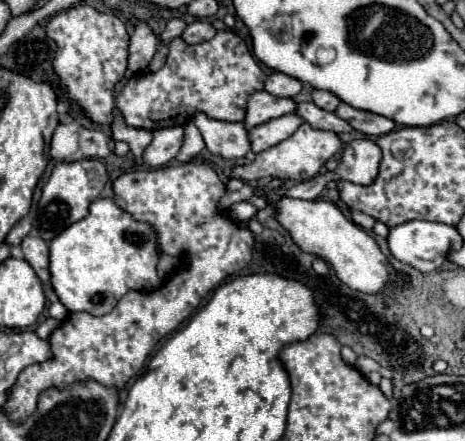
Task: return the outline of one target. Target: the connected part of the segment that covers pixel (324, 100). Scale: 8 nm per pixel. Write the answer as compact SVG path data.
M317 89L311 93L311 99L323 111L335 111L337 105L341 103L333 93L329 93L329 91L317 91Z

